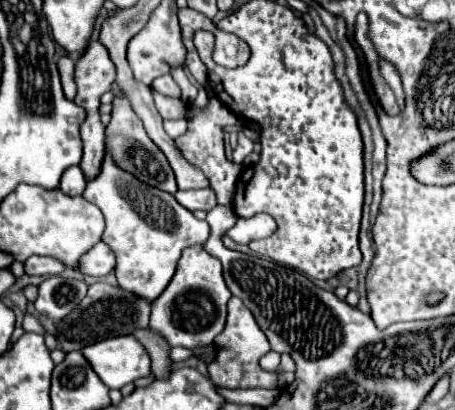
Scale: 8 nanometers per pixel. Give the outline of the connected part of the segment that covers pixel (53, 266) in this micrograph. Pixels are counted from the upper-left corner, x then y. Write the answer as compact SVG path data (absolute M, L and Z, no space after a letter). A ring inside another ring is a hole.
M29 257L25 261L25 273L27 275L59 275L65 271L65 265L53 257Z

